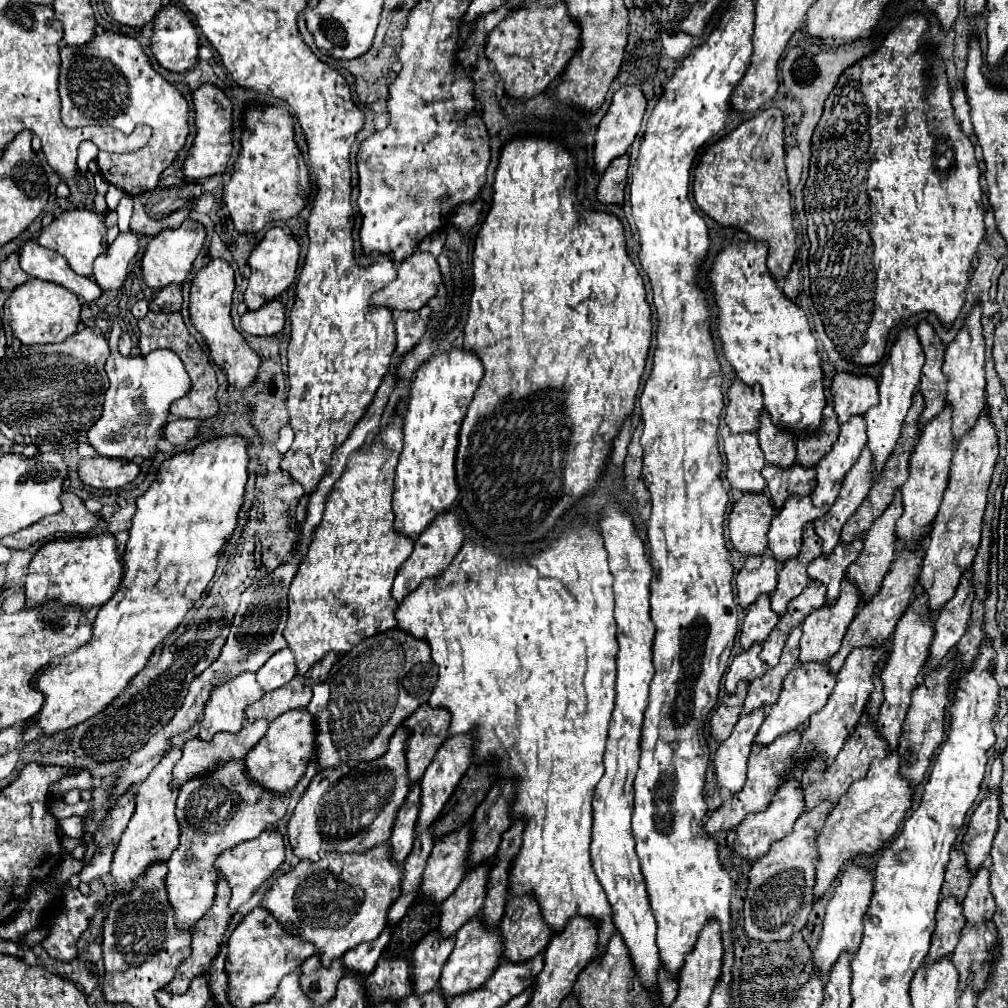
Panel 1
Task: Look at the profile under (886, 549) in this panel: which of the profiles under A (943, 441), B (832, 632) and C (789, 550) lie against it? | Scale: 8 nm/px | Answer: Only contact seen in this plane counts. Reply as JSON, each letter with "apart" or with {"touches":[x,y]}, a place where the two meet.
{"A":{"touches":[899,516]},"B":{"touches":[855,585]},"C":"apart"}

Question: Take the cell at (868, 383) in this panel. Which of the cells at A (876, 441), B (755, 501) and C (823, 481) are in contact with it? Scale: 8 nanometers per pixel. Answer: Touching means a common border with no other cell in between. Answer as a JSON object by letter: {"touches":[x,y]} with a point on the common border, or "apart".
{"A":{"touches":[878,398]},"B":"apart","C":{"touches":[850,417]}}

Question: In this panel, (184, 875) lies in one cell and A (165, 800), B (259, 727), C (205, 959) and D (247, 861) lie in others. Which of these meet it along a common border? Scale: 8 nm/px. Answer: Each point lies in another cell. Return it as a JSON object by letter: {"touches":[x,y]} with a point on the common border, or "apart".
{"A":{"touches":[178,825]},"B":{"touches":[211,770]},"C":{"touches":[211,904]},"D":{"touches":[233,846]}}

